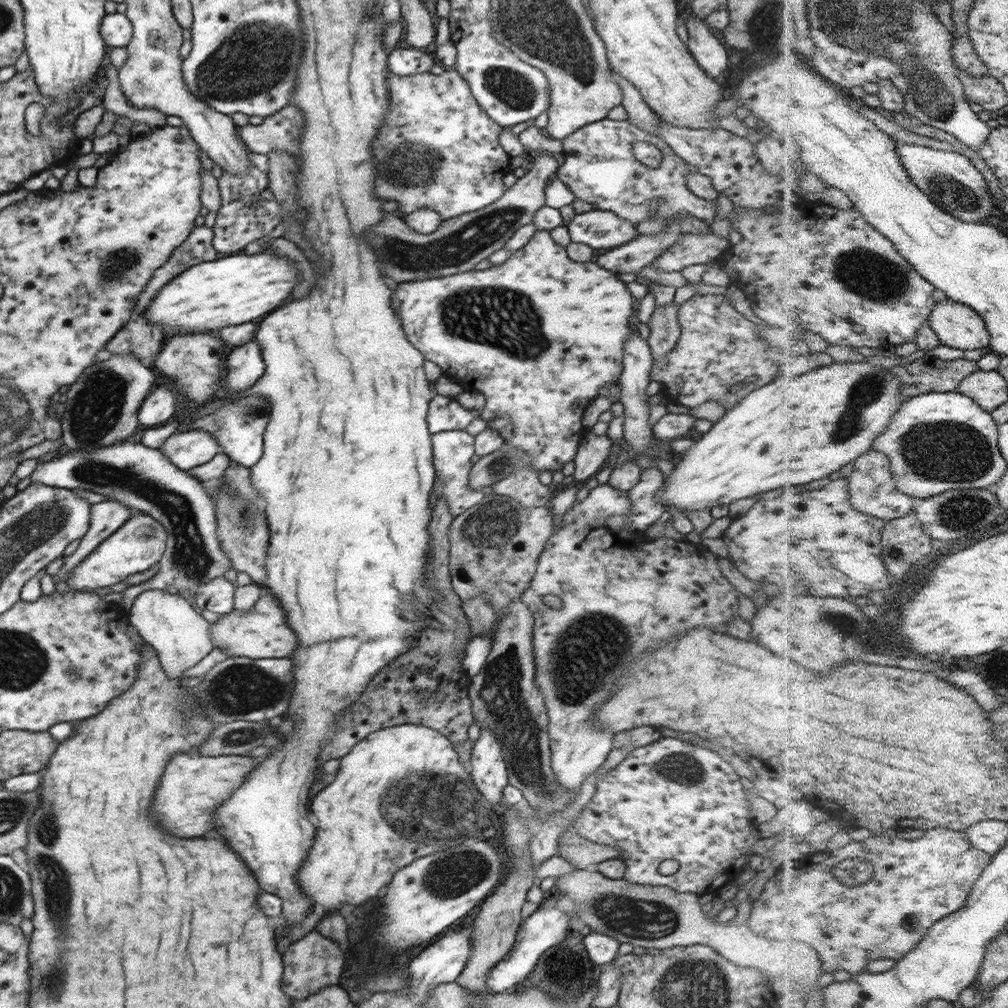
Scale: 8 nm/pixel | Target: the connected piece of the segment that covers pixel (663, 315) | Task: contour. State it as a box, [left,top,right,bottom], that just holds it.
[647,302,681,361]

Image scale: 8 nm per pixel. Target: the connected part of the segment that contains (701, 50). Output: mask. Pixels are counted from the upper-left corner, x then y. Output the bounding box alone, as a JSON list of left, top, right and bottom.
[683,13,728,78]

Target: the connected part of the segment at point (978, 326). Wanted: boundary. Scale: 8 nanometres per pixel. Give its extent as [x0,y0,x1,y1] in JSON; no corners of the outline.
[930,298,993,351]

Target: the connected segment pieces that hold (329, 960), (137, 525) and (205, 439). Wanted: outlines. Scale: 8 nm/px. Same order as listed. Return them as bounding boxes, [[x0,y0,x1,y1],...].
[[280,931,345,1000],[66,513,167,591],[160,429,221,471]]

